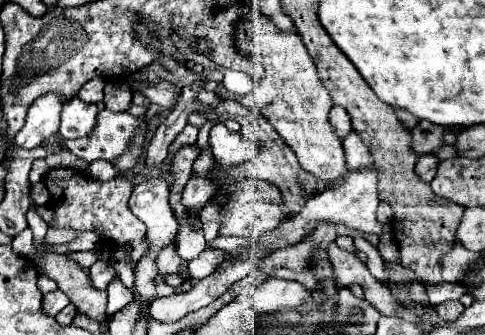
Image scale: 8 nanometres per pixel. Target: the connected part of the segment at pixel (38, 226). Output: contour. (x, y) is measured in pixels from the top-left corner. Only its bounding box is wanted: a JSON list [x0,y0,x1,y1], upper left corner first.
[28,202,48,248]

